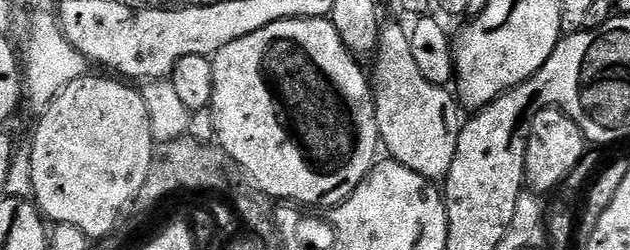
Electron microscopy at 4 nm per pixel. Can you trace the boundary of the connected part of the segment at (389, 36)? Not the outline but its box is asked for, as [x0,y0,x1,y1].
[371,24,459,179]

